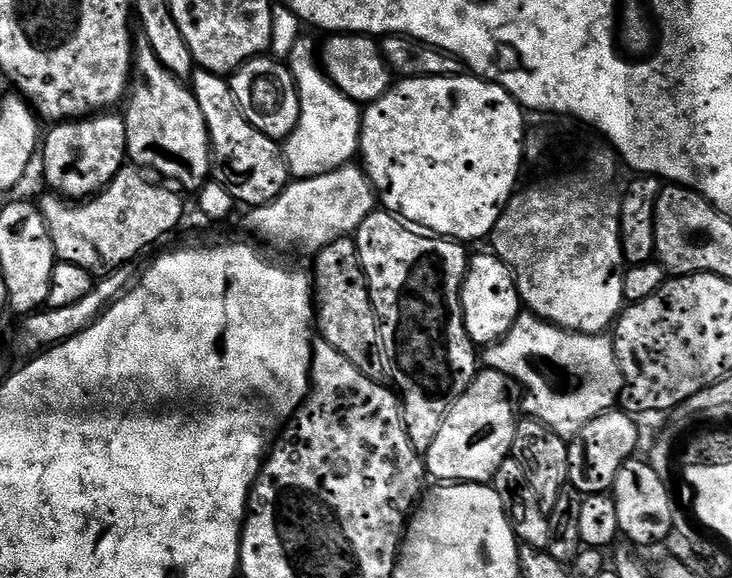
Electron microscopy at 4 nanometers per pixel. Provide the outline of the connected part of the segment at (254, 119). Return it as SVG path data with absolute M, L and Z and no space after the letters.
M261 54L248 60L241 68L231 73L232 93L240 107L240 113L248 119L250 126L262 130L270 139L283 142L298 126L300 99L291 67L287 63L275 64L271 55Z

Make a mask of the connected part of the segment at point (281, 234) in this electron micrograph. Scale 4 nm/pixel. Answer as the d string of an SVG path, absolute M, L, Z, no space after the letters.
M350 163L326 174L316 175L312 179L296 180L289 183L278 199L264 204L262 207L249 209L246 212L244 224L248 228L251 227L258 237L264 238L270 243L278 244L284 250L297 248L298 251L306 252L308 257L312 258L330 242L353 235L365 218L375 211L377 204L378 197L368 176L359 165Z

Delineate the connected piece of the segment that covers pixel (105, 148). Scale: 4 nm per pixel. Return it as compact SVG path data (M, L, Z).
M108 110L99 114L89 114L83 118L73 119L71 122L60 122L47 129L42 140L42 156L44 152L44 176L48 179L48 184L53 193L65 198L71 198L77 202L96 195L109 182L116 177L120 169L125 167L128 147L126 146L126 126L123 115L116 114Z

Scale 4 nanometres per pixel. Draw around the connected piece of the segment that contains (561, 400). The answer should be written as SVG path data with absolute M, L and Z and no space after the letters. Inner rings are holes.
M521 314L514 322L514 326L506 333L501 340L487 345L482 352L484 360L489 369L500 372L507 376L509 381L521 384L526 391L532 395L532 404L537 408L539 419L543 420L549 428L552 428L559 436L568 438L580 432L586 422L590 422L598 414L611 412L617 407L616 399L622 396L625 391L624 375L620 369L620 363L616 357L616 345L613 337L608 334L589 334L587 332L571 332L567 328L560 328L556 324L550 324L546 320L541 320L539 316L531 314ZM532 360L545 360L548 366L553 369L560 369L565 377L572 380L573 388L560 386L547 380L547 374L543 367L536 368Z

